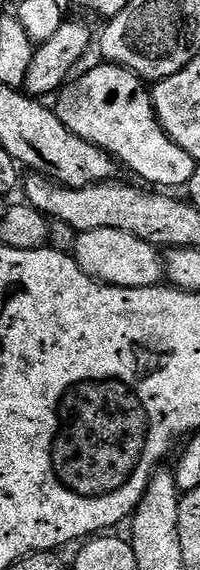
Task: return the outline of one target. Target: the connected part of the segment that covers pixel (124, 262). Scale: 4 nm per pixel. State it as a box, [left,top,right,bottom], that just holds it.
[72,230,164,288]

